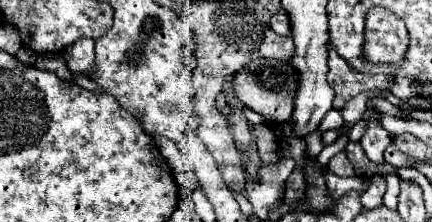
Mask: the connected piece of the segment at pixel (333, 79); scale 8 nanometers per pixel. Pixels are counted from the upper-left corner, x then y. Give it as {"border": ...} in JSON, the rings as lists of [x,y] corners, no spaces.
{"border":[[[327,41],[327,51],[329,51],[329,71],[327,71],[327,81],[329,85],[335,89],[335,99],[333,99],[333,107],[335,109],[343,109],[343,105],[353,99],[355,95],[363,93],[363,91],[373,91],[377,87],[390,90],[393,79],[389,76],[377,74],[367,75],[367,73],[357,73],[351,71],[347,61],[341,59],[333,49],[331,49],[331,41]]]}

